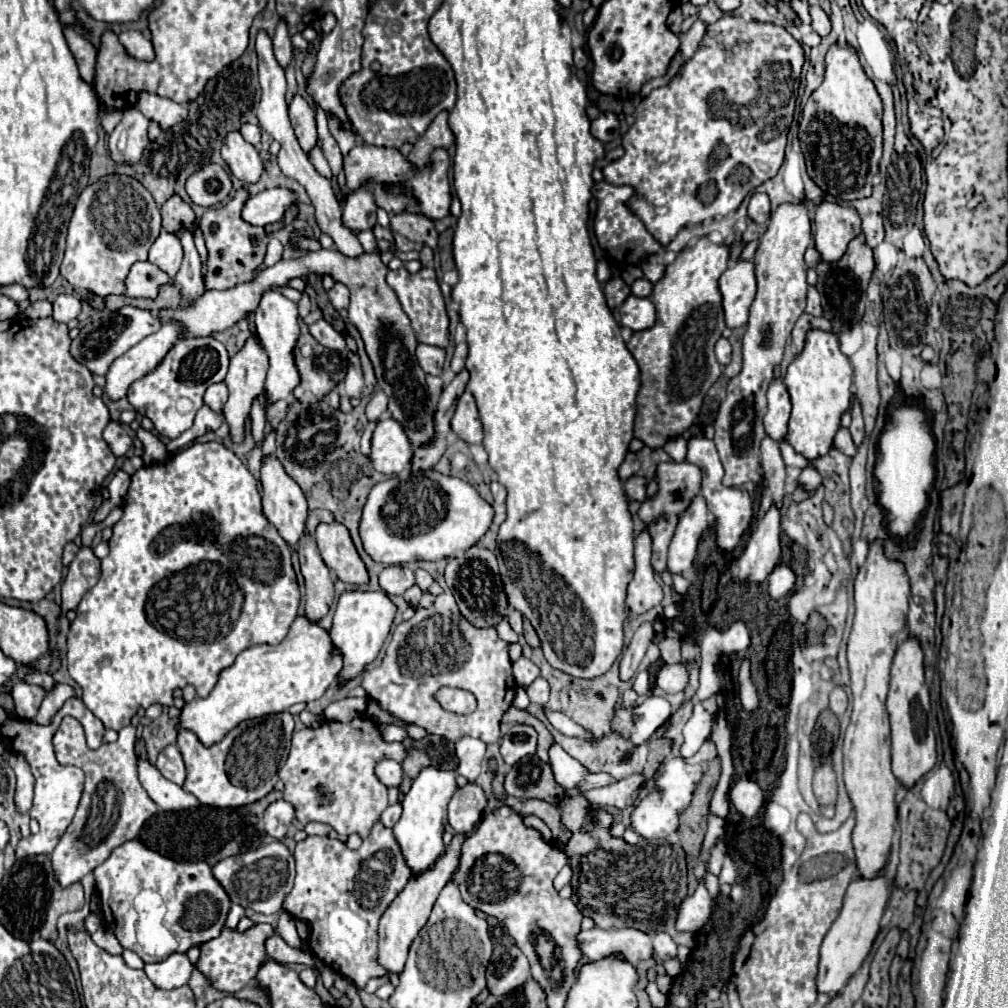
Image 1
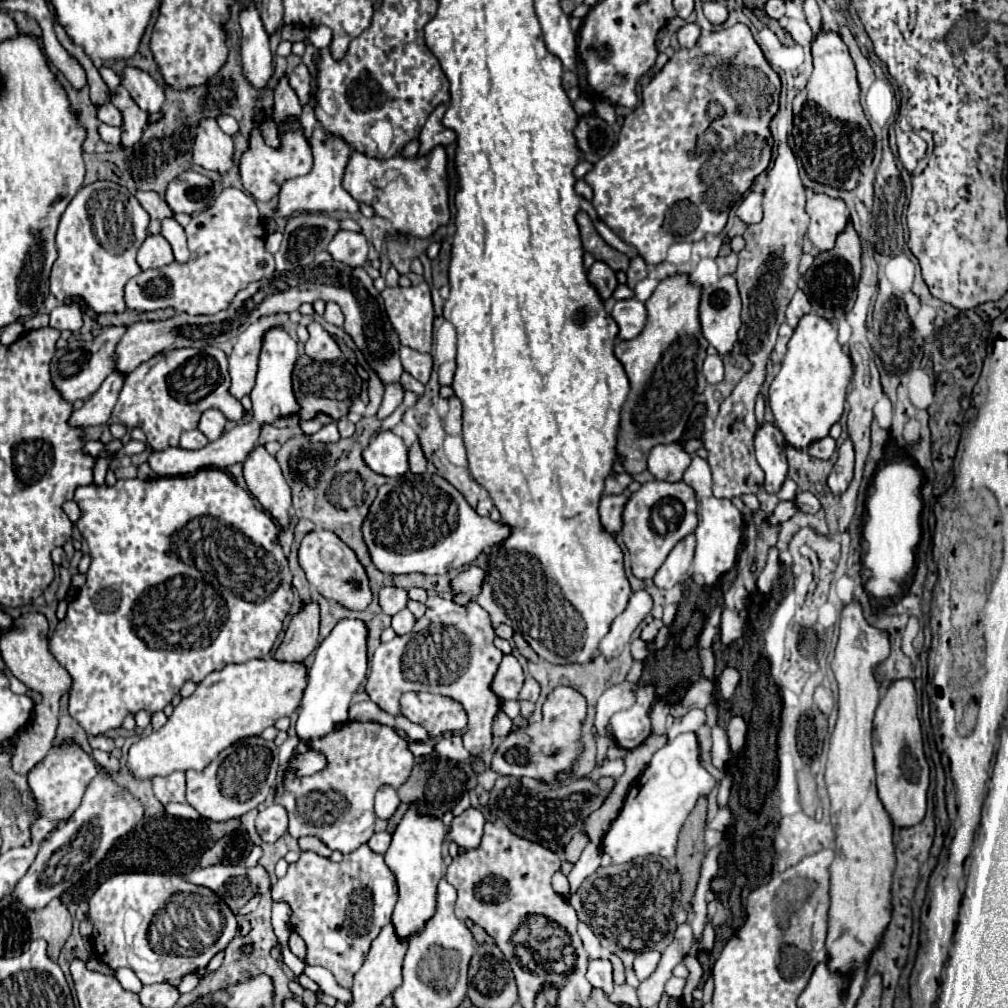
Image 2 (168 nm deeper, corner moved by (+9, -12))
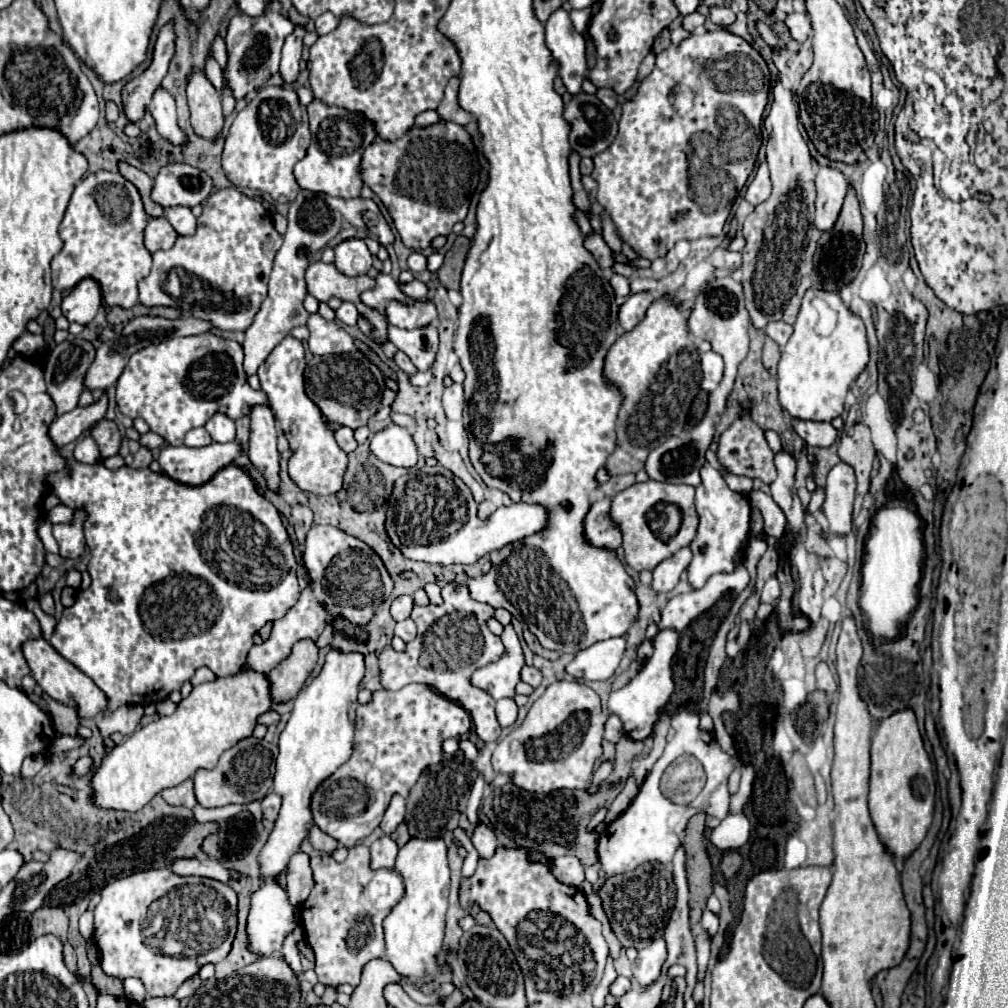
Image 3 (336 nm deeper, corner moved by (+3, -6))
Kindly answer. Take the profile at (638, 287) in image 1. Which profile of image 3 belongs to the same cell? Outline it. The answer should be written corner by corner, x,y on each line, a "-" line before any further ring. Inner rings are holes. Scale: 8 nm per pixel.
613,274
613,278
611,278
611,286
613,286
613,290
615,290
615,294
617,294
619,298
629,296
629,280
627,280
625,276

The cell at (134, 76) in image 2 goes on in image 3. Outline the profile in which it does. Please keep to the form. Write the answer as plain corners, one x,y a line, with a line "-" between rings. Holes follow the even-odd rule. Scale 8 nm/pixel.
157,88
157,92
151,98
151,104
147,106
149,114
155,120
155,128
161,134
161,138
169,140
173,146
187,146
189,138
177,124
177,112
175,112
175,100
169,92
163,88

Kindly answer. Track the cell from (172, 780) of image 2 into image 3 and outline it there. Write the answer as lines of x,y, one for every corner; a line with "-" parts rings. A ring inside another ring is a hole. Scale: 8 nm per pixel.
185,780
179,786
167,788
167,790
161,792
161,796
171,806
185,806
185,808
197,806
197,800
195,800
195,794
193,794
193,780

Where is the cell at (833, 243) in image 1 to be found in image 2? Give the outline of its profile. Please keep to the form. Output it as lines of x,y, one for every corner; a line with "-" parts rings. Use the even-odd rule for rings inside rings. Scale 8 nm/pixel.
807,189
806,212
811,218
807,228
807,236
811,244
819,252
831,250
831,246
835,246
835,238
845,230
849,222
845,202

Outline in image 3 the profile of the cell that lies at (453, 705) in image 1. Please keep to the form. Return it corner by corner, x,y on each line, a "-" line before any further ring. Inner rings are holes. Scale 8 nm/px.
407,684
397,692
375,690
367,704
357,706
351,758
311,798
313,822
345,848
355,846
379,826
395,794
407,798
419,774
441,762
443,742
467,734
469,728
469,714
427,684

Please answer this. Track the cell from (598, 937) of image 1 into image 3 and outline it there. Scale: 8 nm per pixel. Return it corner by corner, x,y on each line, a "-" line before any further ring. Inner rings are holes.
619,976
619,978
615,980
615,984
611,986
611,994
619,998
619,996
623,996
625,992
629,992
631,988
633,988
633,986
631,986
631,980
629,980
629,978
623,978
623,976

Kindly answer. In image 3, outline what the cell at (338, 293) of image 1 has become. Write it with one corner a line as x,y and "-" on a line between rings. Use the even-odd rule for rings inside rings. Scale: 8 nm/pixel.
343,302
343,304
341,304
341,308
337,310
337,320
341,320
341,322
343,322
343,324
347,324
347,326
355,326
357,318
359,318
359,312
357,312
355,304

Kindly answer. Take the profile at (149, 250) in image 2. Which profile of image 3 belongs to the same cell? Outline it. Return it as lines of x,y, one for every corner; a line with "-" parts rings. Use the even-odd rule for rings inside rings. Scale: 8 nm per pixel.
151,218
145,228
145,246
149,252
169,250
177,240
175,228
167,222
167,218

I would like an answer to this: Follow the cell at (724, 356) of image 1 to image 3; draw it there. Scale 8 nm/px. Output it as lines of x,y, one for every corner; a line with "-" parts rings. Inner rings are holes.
707,352
701,356
701,370
703,370
703,378
719,382
723,378
723,360
719,354
715,352

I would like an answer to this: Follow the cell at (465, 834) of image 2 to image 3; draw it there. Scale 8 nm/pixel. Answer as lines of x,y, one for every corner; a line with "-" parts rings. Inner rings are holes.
485,824
477,826
471,842
473,842
473,846
477,848
477,852
479,852
481,858
489,858
489,856
493,856
493,852
497,850
497,836
495,836
495,832
493,832
489,826
485,826

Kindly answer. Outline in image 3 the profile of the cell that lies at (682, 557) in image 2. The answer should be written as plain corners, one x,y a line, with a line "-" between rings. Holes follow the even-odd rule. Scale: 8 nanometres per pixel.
681,548
677,554
673,554
671,558
663,560
661,564
657,564
657,568
653,570
651,588
655,592
671,592
677,586
679,576
689,566
689,562
691,562
691,550

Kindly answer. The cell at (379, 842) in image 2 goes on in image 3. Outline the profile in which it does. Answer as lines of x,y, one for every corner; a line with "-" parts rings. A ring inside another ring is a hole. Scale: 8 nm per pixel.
381,836
371,844
371,868
393,868
397,858
397,844
389,836

